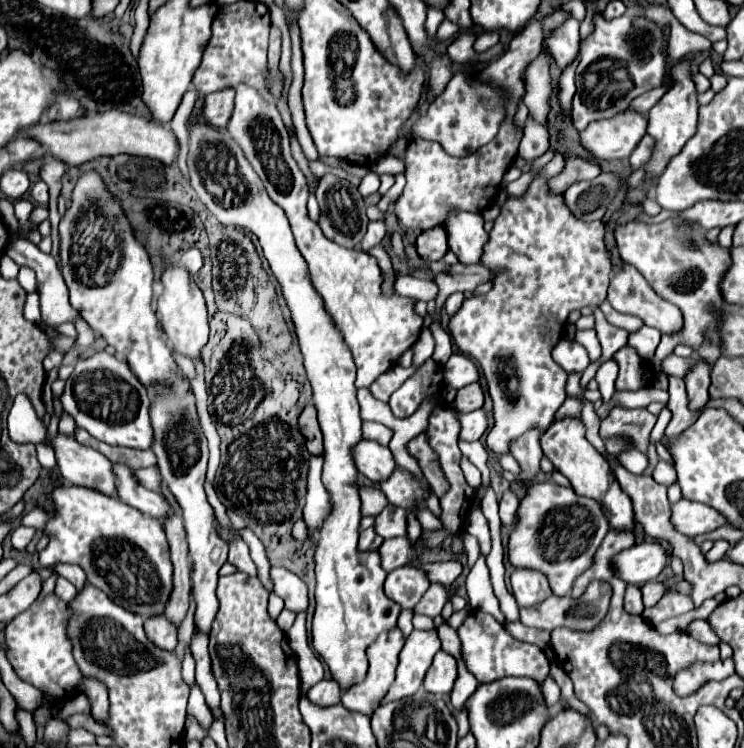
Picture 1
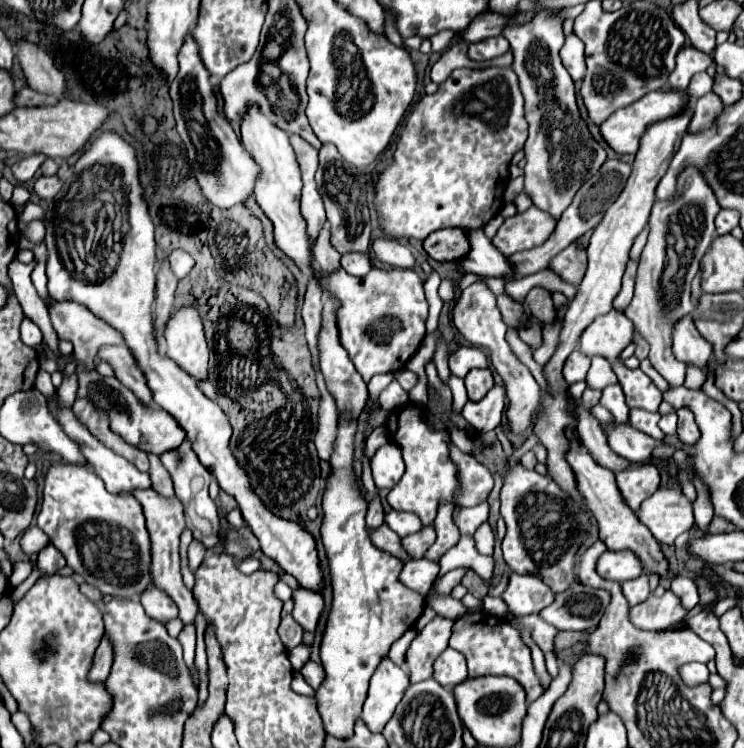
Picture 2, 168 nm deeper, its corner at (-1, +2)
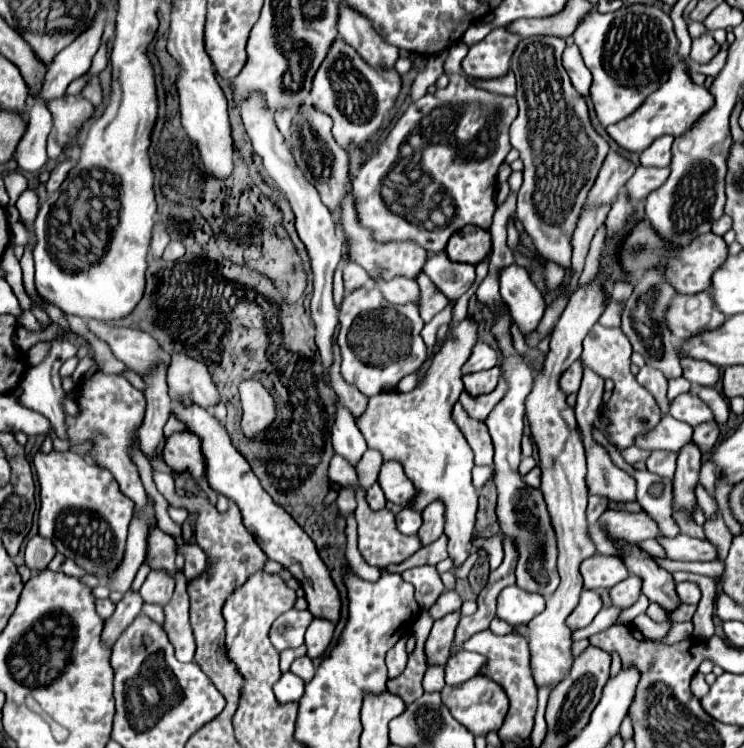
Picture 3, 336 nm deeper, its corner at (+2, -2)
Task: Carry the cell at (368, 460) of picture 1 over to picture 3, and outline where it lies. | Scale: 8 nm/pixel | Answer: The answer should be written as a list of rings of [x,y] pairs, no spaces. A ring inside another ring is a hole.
[[[385,462],[379,472],[379,484],[387,496],[389,502],[409,508],[409,500],[417,494],[417,488],[413,488],[411,480],[405,476],[399,462]]]

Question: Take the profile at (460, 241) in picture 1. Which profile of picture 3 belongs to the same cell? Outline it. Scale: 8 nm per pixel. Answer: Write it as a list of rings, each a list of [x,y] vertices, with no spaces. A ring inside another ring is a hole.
[[[513,264],[501,270],[501,298],[507,302],[513,322],[525,338],[537,330],[546,304],[525,268]]]

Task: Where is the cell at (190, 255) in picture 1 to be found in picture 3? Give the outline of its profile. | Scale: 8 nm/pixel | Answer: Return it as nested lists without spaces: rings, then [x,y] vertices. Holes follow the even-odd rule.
[[[173,240],[173,242],[171,242],[167,248],[165,248],[165,254],[163,254],[163,258],[165,258],[165,260],[171,260],[171,262],[175,262],[175,260],[179,260],[183,254],[185,254],[185,246],[183,246],[181,242]]]

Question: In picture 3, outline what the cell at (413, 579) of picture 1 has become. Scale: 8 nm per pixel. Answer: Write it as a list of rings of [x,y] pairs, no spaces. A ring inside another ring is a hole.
[[[417,566],[405,570],[401,576],[405,582],[411,582],[415,586],[415,600],[423,610],[429,610],[445,590],[435,566]]]

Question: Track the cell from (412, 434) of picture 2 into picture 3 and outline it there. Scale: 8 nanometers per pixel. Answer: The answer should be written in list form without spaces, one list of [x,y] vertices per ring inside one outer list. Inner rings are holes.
[[[465,318],[457,326],[449,326],[443,348],[433,356],[423,382],[415,390],[377,394],[369,398],[363,414],[355,418],[367,446],[375,446],[384,460],[401,462],[407,478],[413,480],[419,490],[413,510],[421,512],[433,500],[441,500],[445,504],[445,534],[449,538],[449,558],[453,560],[453,570],[469,556],[467,546],[473,538],[477,512],[477,490],[471,482],[471,470],[475,466],[473,452],[451,418],[453,404],[463,390],[461,366],[471,356],[471,348],[475,344],[477,322],[473,318]]]

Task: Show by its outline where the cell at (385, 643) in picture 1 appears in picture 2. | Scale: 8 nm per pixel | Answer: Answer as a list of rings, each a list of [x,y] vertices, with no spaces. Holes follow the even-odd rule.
[[[384,656],[370,680],[368,698],[362,708],[362,718],[372,732],[382,732],[406,688],[408,674],[398,664],[392,664],[388,656]]]

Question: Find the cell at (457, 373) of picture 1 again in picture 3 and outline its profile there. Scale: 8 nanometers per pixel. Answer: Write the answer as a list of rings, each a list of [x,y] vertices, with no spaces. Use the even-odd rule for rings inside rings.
[[[477,342],[469,360],[465,362],[463,366],[463,374],[469,374],[469,372],[479,372],[479,370],[489,370],[493,366],[499,364],[499,356],[497,352],[485,344],[485,342]]]

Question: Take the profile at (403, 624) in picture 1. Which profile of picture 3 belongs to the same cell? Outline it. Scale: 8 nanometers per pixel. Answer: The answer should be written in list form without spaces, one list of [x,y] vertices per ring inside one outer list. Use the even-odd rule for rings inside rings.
[[[401,638],[401,640],[389,650],[389,656],[387,656],[387,668],[389,668],[389,672],[393,672],[393,678],[399,676],[399,674],[405,670],[405,664],[407,664],[405,642],[407,642],[407,638]]]

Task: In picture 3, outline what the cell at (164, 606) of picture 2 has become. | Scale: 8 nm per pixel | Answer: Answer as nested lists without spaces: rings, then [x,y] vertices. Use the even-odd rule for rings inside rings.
[[[151,570],[149,576],[145,578],[139,594],[143,596],[145,602],[153,602],[153,604],[167,604],[171,600],[171,594],[173,594],[173,576],[169,576],[167,572],[157,572],[157,570]]]

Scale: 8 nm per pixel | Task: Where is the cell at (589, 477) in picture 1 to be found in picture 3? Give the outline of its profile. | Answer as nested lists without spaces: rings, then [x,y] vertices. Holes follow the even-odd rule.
[[[619,544],[623,552],[623,562],[627,570],[643,580],[643,594],[649,598],[649,602],[659,604],[665,612],[673,612],[675,608],[681,606],[681,600],[675,592],[675,580],[673,576],[659,568],[653,558],[639,550],[633,544]]]

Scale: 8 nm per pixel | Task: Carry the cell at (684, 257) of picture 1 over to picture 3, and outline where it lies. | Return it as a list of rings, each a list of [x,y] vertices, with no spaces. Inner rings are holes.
[[[611,302],[607,308],[605,308],[605,312],[601,314],[601,326],[607,326],[607,328],[619,328],[619,324],[621,324],[621,304],[617,304],[617,302]]]

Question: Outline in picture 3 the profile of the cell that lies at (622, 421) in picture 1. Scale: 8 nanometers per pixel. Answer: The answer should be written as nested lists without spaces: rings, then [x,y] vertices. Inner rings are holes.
[[[665,414],[655,430],[637,438],[637,446],[643,450],[671,450],[679,452],[693,436],[693,428]]]

